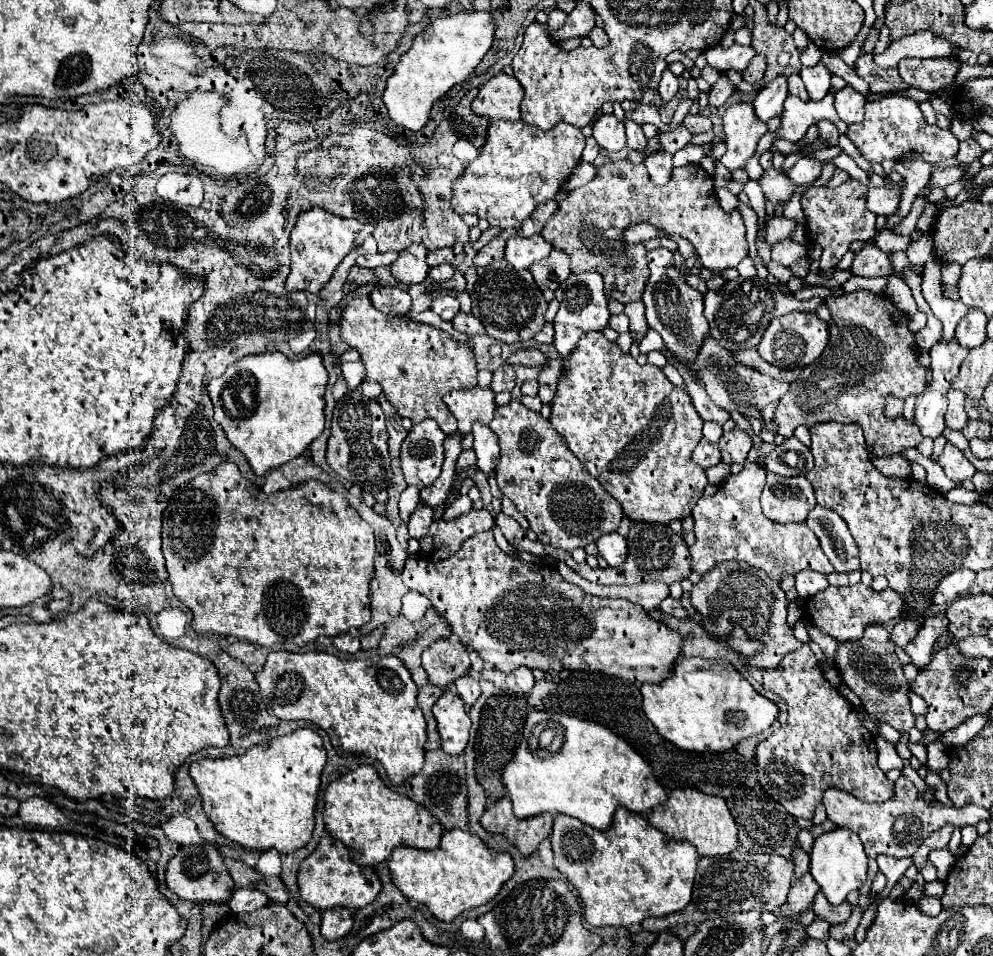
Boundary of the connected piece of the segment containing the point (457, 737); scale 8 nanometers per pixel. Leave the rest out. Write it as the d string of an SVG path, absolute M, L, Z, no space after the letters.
M444 691L434 705L434 717L442 739L442 749L448 755L460 755L468 743L470 717L456 691Z

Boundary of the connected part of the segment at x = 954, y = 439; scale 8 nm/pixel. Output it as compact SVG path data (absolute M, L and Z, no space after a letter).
M946 429L944 431L944 437L950 441L950 443L954 443L958 449L962 449L962 451L966 451L970 445L968 445L968 439L962 435L962 433L956 433L956 431L950 431L950 429Z

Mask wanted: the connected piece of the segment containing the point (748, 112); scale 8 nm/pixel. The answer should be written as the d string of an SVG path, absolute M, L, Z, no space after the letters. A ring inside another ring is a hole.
M736 103L724 111L724 141L726 153L720 163L728 169L744 169L746 161L756 153L760 137L768 131L766 125L754 115L750 103Z

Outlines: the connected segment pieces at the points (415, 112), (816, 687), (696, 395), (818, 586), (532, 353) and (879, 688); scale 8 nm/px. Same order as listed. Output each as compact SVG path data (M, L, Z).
M462 11L458 15L434 19L414 39L414 45L400 59L392 77L388 79L382 101L390 119L410 131L420 131L430 119L432 103L474 73L476 65L492 47L494 31L496 25L488 11Z
M808 645L788 653L778 669L766 671L762 687L786 701L788 721L782 729L756 745L754 761L758 783L772 799L784 805L792 817L812 819L828 787L848 791L868 803L892 799L894 783L888 781L876 763L872 733L858 721L854 705L824 679L818 669L818 659Z
M664 349L662 353L664 353L666 359L668 359L672 365L676 365L678 371L682 373L682 377L684 377L684 381L686 381L686 387L688 387L688 395L692 397L692 403L694 403L698 415L700 415L704 421L716 421L716 423L724 425L724 423L730 419L730 413L724 411L722 407L716 407L716 405L710 401L710 397L708 397L708 393L704 391L704 387L700 385L700 381L696 381L696 377L692 377L692 373L688 371L688 367L686 367L684 363L676 361L676 359L670 355L670 351L666 351L666 349Z
M800 571L796 573L796 591L800 599L812 597L818 591L824 591L824 587L828 587L828 581L824 575L816 573L816 571Z
M518 349L508 359L508 363L524 365L524 367L546 367L548 361L550 359L540 349Z
M872 625L858 641L840 643L836 647L836 665L842 675L842 681L860 697L864 709L874 715L880 723L888 723L898 731L908 731L914 727L914 715L910 711L910 687L904 679L902 665L894 653L894 645L888 637L888 631L882 625Z

